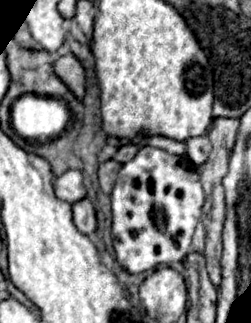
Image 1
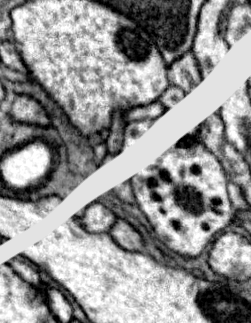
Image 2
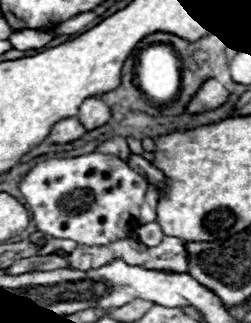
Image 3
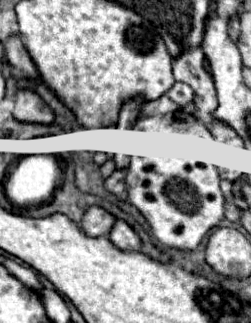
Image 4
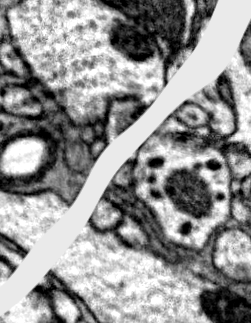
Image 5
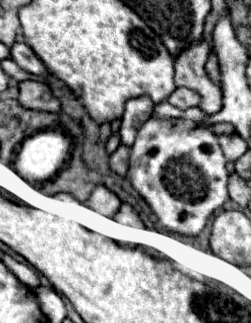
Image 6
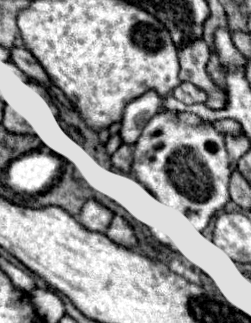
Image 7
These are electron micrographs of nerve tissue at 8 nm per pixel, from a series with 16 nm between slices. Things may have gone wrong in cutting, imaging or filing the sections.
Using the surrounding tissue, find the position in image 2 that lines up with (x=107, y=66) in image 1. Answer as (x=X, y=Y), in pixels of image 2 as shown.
(x=53, y=84)

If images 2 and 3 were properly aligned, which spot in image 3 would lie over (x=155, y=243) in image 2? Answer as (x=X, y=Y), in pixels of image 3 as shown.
(x=49, y=152)

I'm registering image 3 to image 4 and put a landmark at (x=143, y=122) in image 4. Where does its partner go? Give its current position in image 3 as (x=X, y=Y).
(x=142, y=189)

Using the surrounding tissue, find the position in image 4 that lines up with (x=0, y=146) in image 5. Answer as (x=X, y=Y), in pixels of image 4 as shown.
(x=12, y=166)

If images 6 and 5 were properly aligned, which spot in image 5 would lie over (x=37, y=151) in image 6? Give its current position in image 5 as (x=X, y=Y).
(x=19, y=151)

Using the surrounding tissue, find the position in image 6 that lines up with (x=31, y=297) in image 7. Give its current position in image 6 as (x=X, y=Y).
(x=35, y=294)

